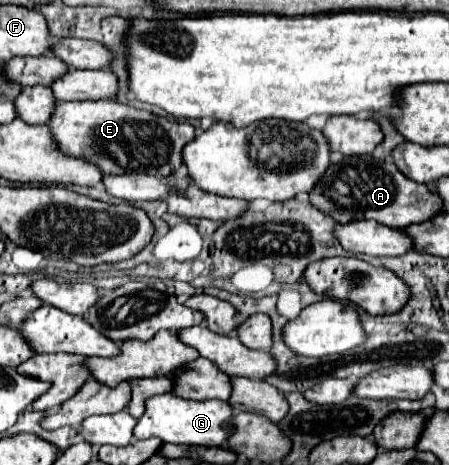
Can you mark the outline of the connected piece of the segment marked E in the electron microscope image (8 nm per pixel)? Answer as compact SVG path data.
M56 102L52 120L48 122L60 150L96 162L104 174L152 174L170 176L178 170L182 160L182 150L190 144L196 134L194 126L188 122L172 122L160 118L148 110L136 110L118 102Z

